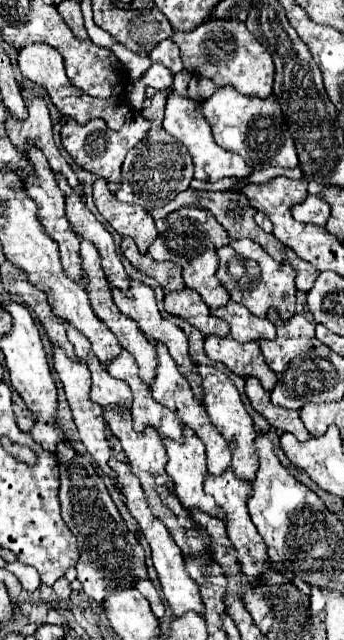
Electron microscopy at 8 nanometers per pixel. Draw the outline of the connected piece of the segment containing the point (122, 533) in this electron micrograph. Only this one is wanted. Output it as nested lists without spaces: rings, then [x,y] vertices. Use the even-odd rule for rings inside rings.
[[[67,442],[57,444],[57,462],[59,462],[59,502],[63,520],[77,538],[81,556],[77,562],[77,580],[83,584],[83,590],[89,598],[103,604],[109,588],[133,586],[139,578],[147,578],[145,570],[145,552],[137,542],[135,534],[125,526],[115,508],[105,482],[97,476],[91,462],[75,452]]]

